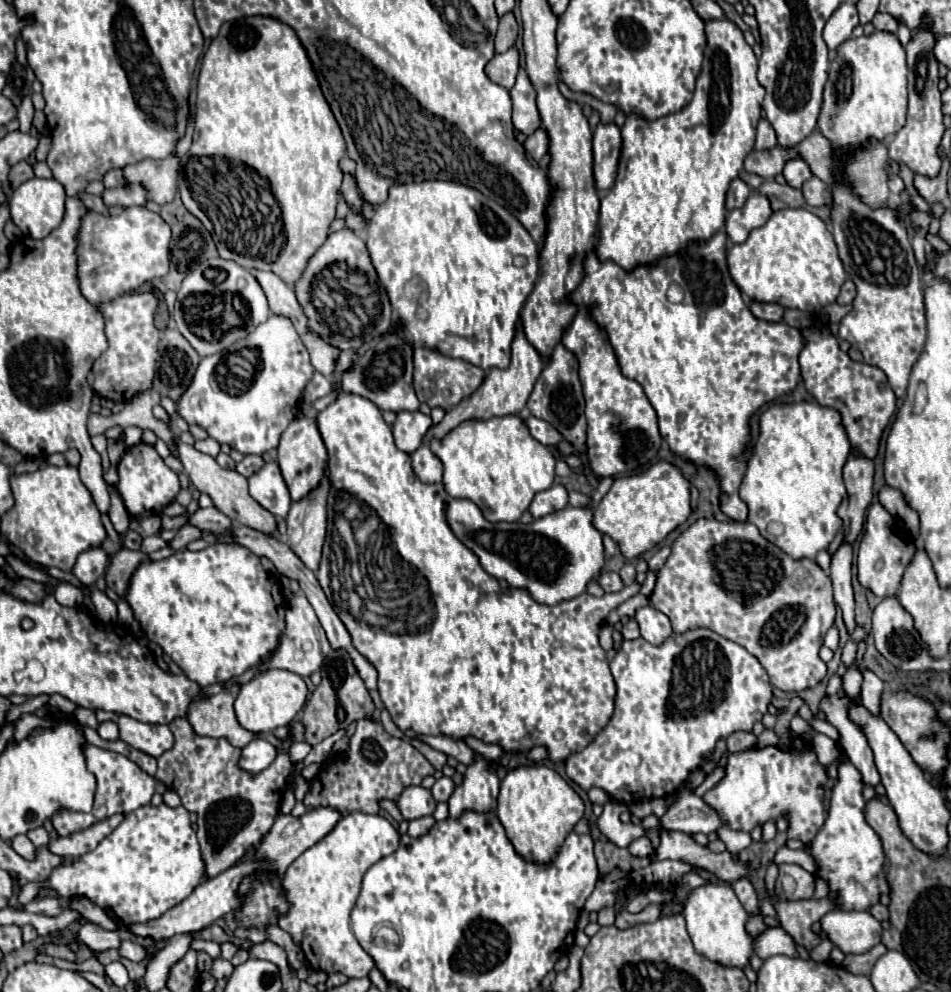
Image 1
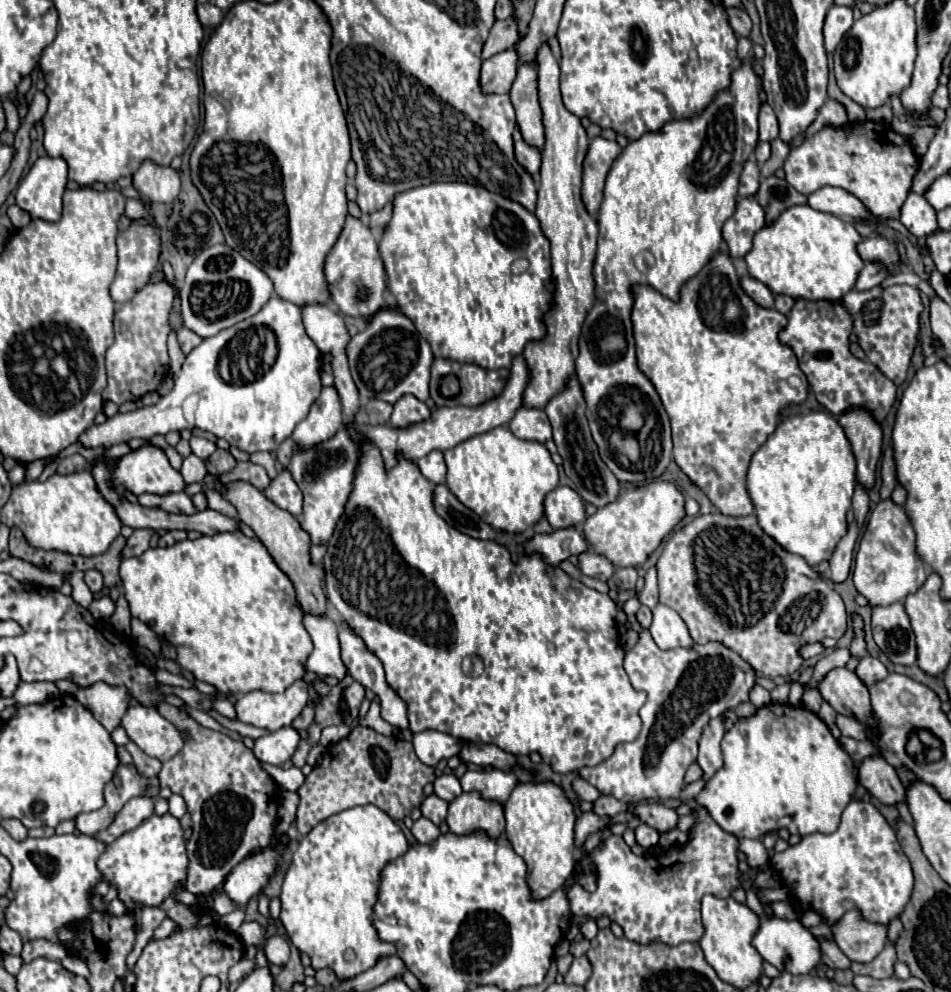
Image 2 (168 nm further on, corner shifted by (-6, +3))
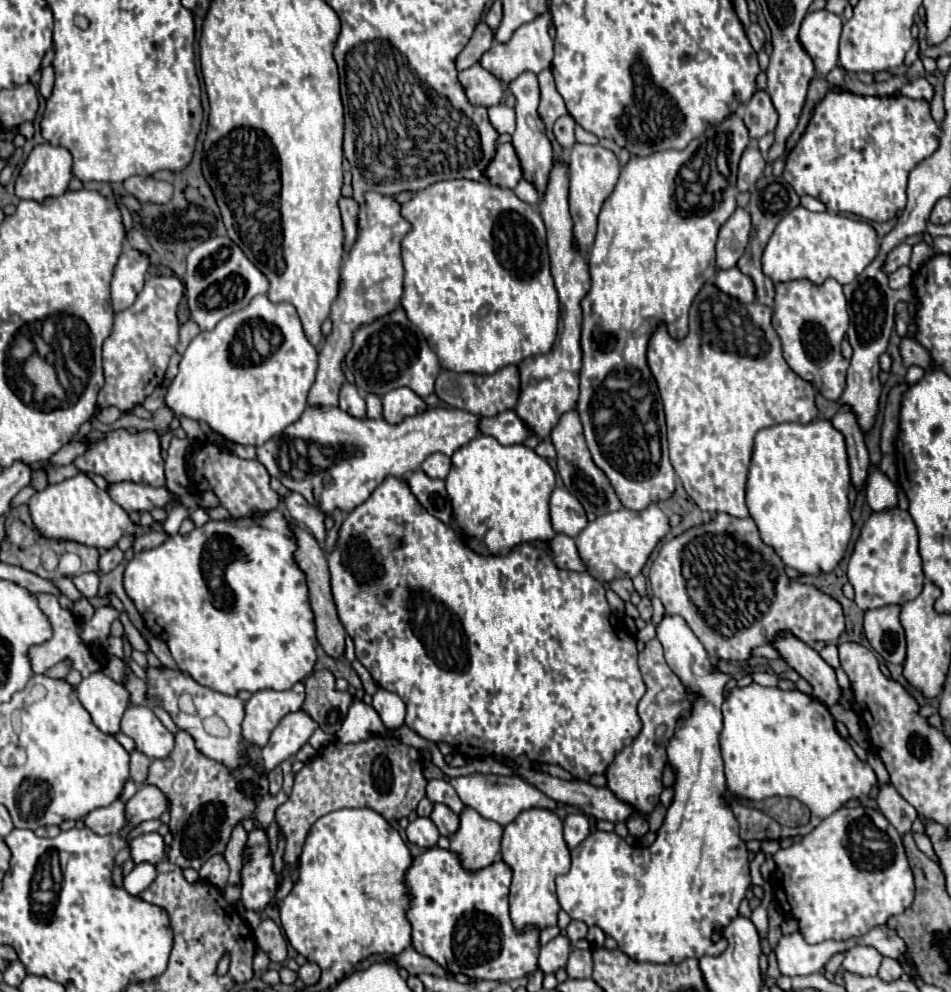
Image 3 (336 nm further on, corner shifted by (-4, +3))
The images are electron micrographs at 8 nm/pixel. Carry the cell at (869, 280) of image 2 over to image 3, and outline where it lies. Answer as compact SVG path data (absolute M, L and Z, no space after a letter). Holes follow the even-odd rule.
M906 243L896 245L896 247L886 255L884 271L886 271L886 273L894 273L898 267L908 265L908 261L910 261L910 253L912 253L912 247L910 247L910 245L906 245Z

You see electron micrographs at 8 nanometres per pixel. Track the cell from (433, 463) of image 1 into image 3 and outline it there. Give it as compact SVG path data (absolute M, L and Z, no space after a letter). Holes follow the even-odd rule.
M434 453L424 459L420 469L432 479L446 479L446 475L450 471L450 457L444 453Z

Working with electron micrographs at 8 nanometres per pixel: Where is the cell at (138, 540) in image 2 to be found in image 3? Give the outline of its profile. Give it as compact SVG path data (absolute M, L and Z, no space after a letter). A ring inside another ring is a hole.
M112 547L106 553L102 553L102 557L100 557L100 571L102 573L110 573L122 561L124 561L124 551L120 547Z

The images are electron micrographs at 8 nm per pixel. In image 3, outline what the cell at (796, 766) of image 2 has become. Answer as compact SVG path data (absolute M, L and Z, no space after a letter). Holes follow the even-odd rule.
M752 683L744 689L736 687L724 701L722 713L724 727L720 731L720 747L726 773L724 797L738 819L740 837L744 841L806 835L850 799L866 799L872 785L876 785L872 767L856 757L848 741L838 735L826 705L810 695ZM774 795L800 799L810 809L810 823L796 829L782 827L760 809L740 803L742 799L760 801Z

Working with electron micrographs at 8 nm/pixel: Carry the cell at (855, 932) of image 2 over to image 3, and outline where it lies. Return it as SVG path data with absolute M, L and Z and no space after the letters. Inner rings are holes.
M856 945L844 951L842 969L858 975L876 975L880 961L882 961L882 955L874 947Z

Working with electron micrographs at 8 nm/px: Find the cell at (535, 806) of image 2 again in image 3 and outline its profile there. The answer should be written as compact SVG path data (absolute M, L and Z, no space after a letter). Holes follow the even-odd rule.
M528 809L522 811L514 821L504 827L502 835L502 859L512 867L512 887L510 887L510 917L516 929L534 925L544 929L556 925L556 915L560 911L556 899L554 879L570 869L570 851L564 841L564 823L550 809Z

